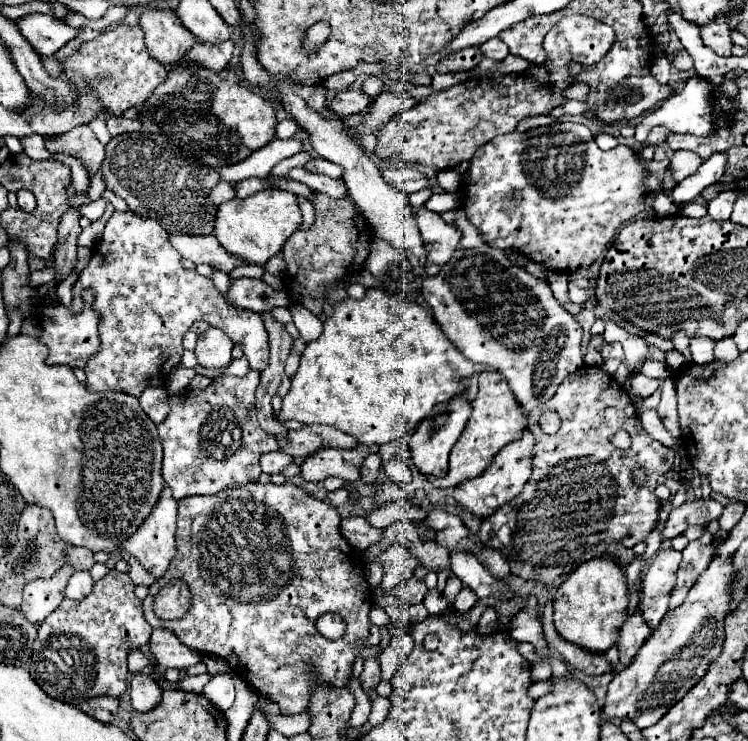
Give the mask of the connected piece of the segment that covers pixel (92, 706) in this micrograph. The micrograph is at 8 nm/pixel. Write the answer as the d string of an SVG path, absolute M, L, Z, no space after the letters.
M98 696L98 698L90 698L86 702L80 704L80 710L86 712L88 716L100 720L100 722L112 722L112 716L118 710L118 700L110 698L110 696Z

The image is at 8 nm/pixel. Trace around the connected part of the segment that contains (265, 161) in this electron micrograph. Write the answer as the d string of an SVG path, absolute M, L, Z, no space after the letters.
M290 138L290 140L284 140L284 142L270 142L270 144L262 146L260 150L252 152L250 158L246 158L244 162L222 166L220 180L230 182L230 184L238 184L246 178L266 178L270 174L270 170L280 160L294 156L302 150L304 150L304 144L298 138Z

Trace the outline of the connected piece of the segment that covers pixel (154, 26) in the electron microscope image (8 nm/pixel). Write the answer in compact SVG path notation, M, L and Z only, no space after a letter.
M144 8L140 14L140 26L146 32L150 56L168 68L174 66L196 44L194 34L182 26L178 14L170 8Z

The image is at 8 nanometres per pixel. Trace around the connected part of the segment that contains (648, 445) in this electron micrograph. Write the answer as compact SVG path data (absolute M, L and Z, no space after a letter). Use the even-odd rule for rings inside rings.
M582 366L570 374L546 406L558 412L560 430L556 434L544 434L536 420L530 422L530 430L536 436L532 478L524 484L524 490L514 500L500 506L494 514L482 518L476 538L486 546L502 550L514 576L550 584L558 576L570 574L570 570L574 570L574 566L578 566L582 560L586 562L600 556L610 542L636 546L652 532L660 512L660 500L654 496L654 488L658 484L656 480L660 474L672 468L676 454L672 448L666 448L662 442L644 432L626 390L598 366ZM618 430L626 430L630 434L632 446L628 450L620 450L610 442ZM636 466L642 466L648 476L640 486L632 478L632 470Z

